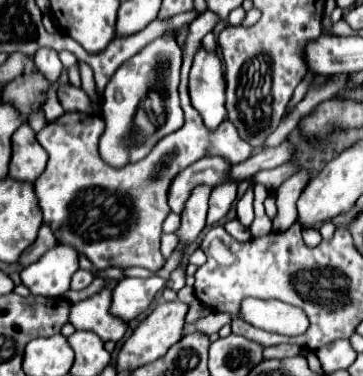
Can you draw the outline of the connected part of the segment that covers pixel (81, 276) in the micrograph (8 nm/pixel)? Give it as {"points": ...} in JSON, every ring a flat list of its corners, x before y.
{"points":[[79,269,79,271,75,271,75,275,73,275,71,289,85,289,91,281,93,281,93,273,91,273,91,271]]}

